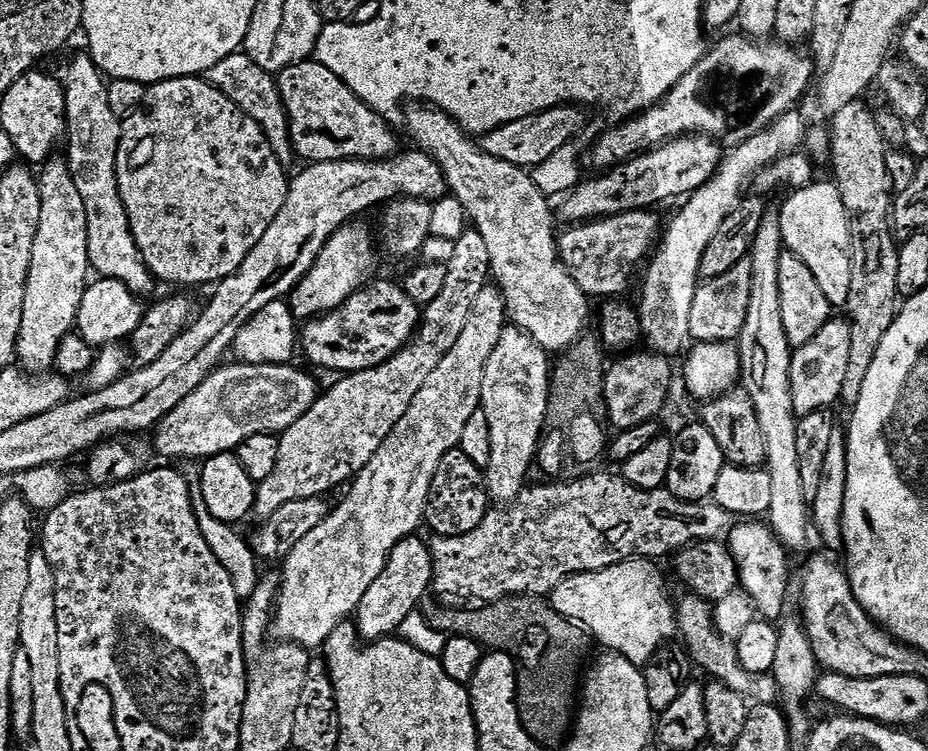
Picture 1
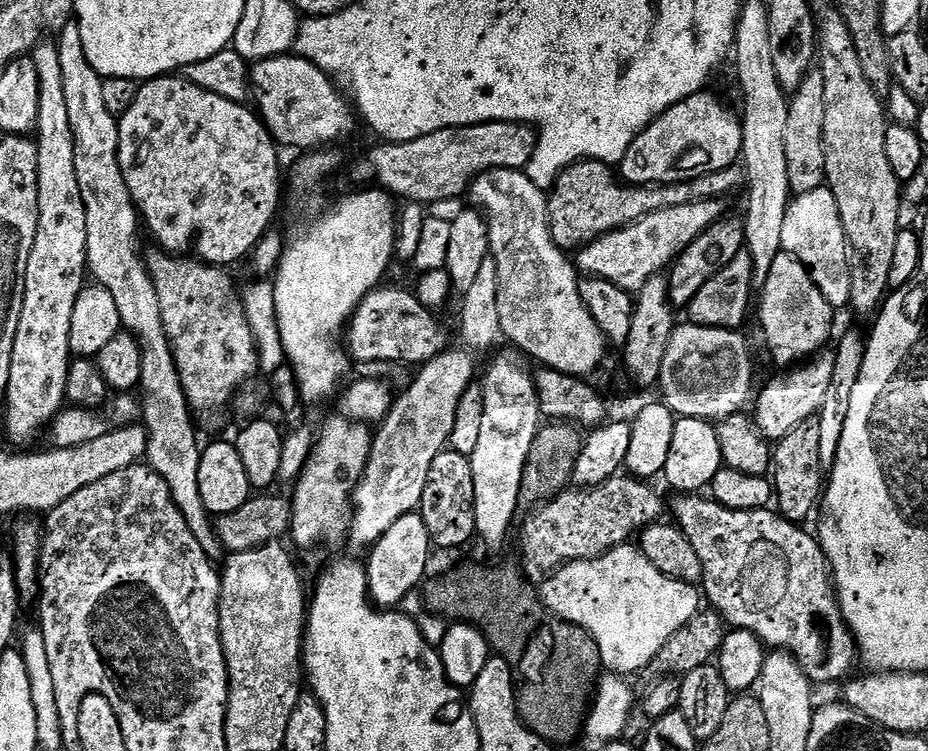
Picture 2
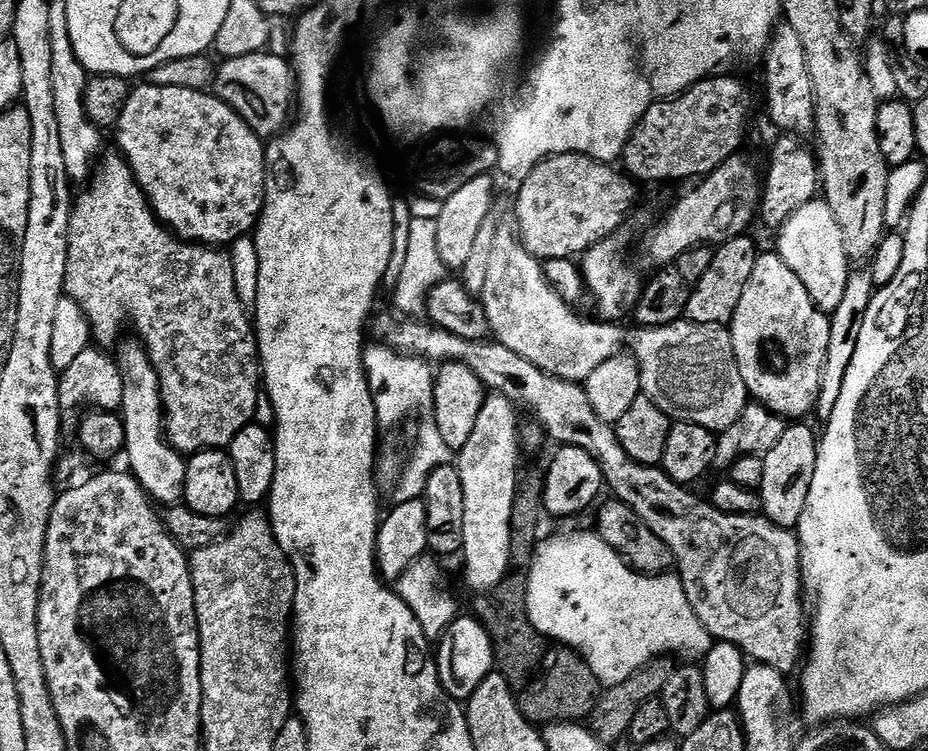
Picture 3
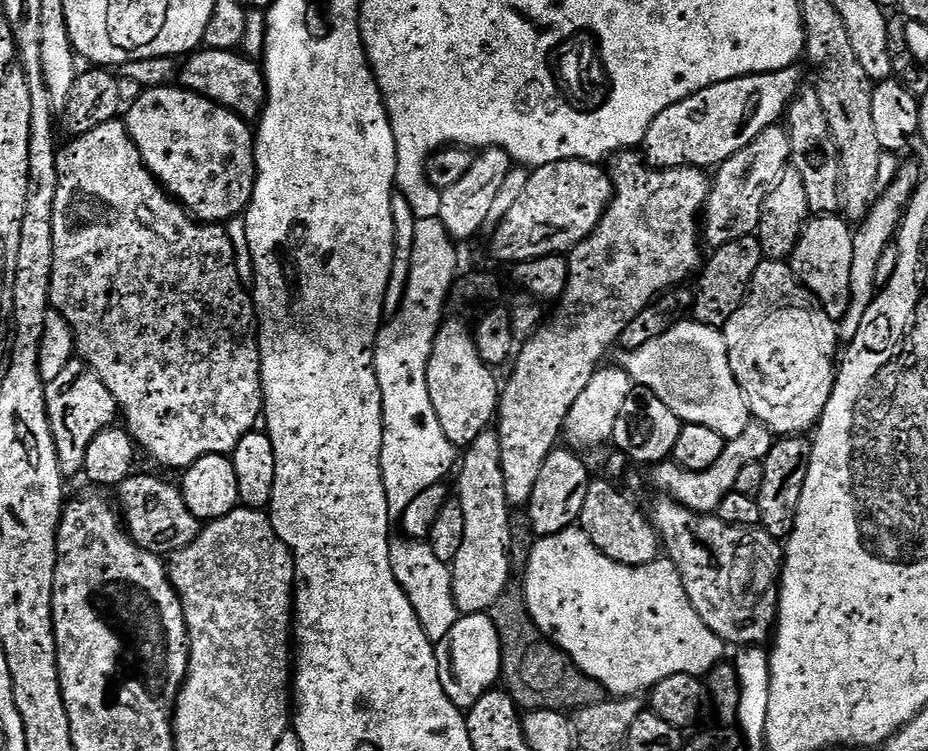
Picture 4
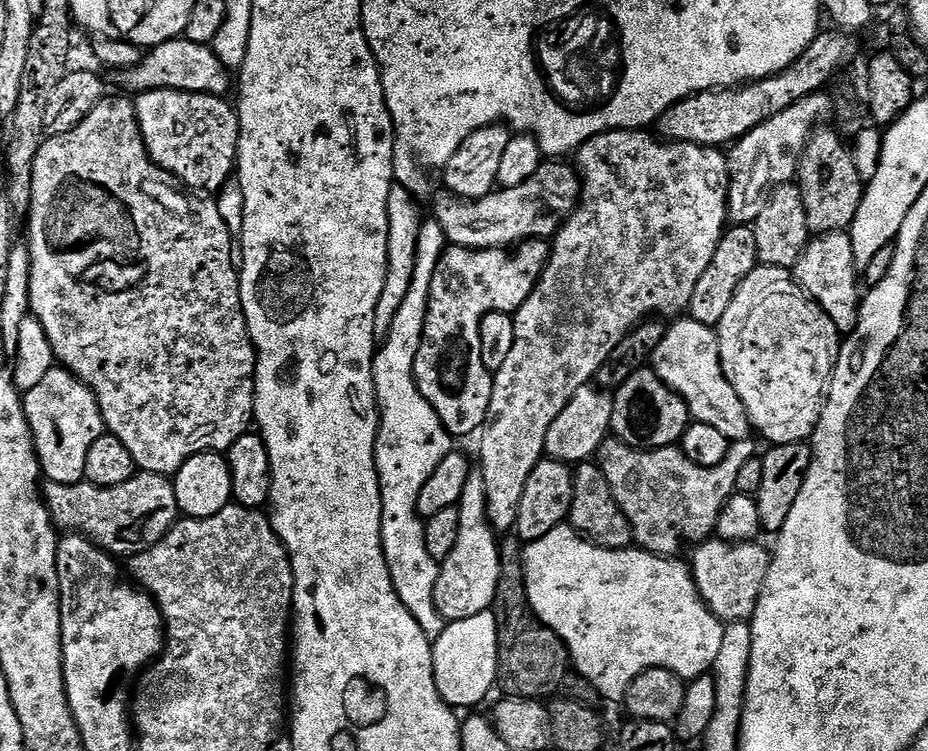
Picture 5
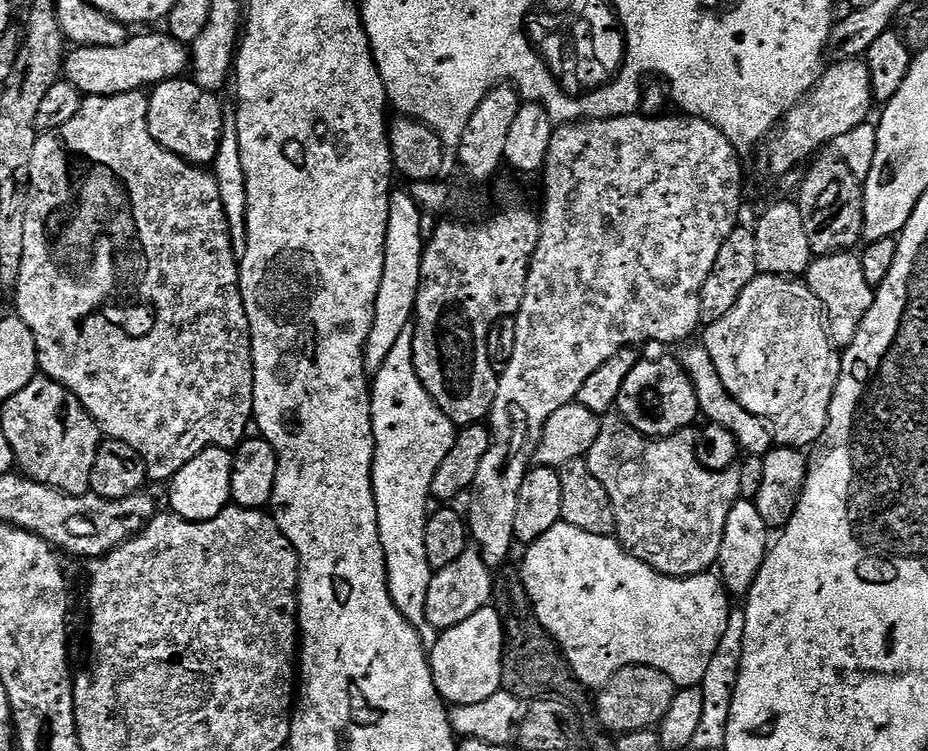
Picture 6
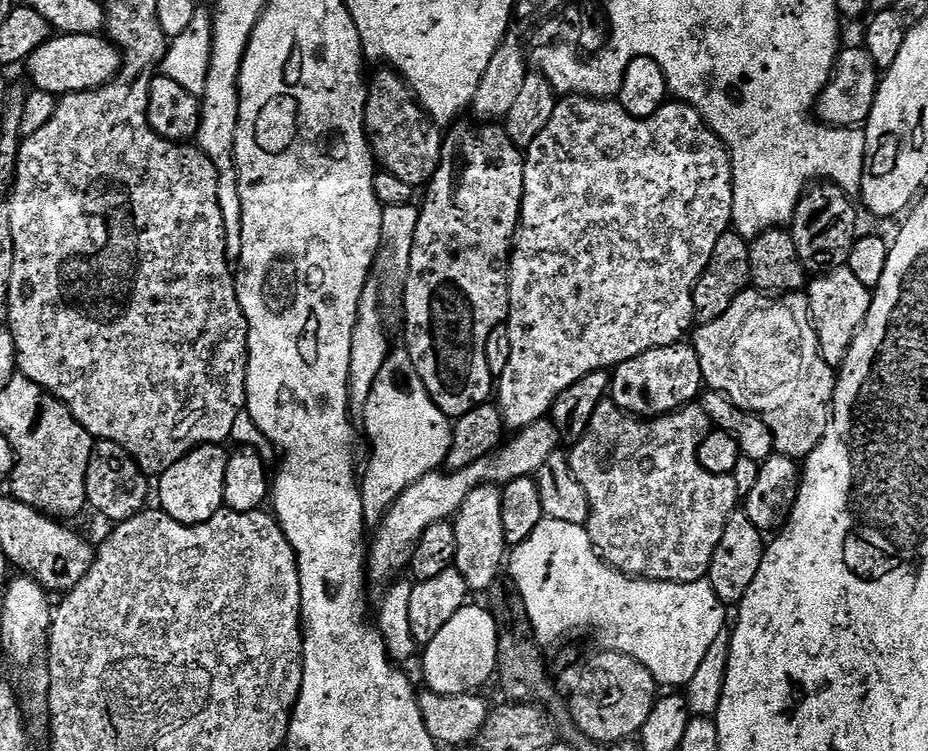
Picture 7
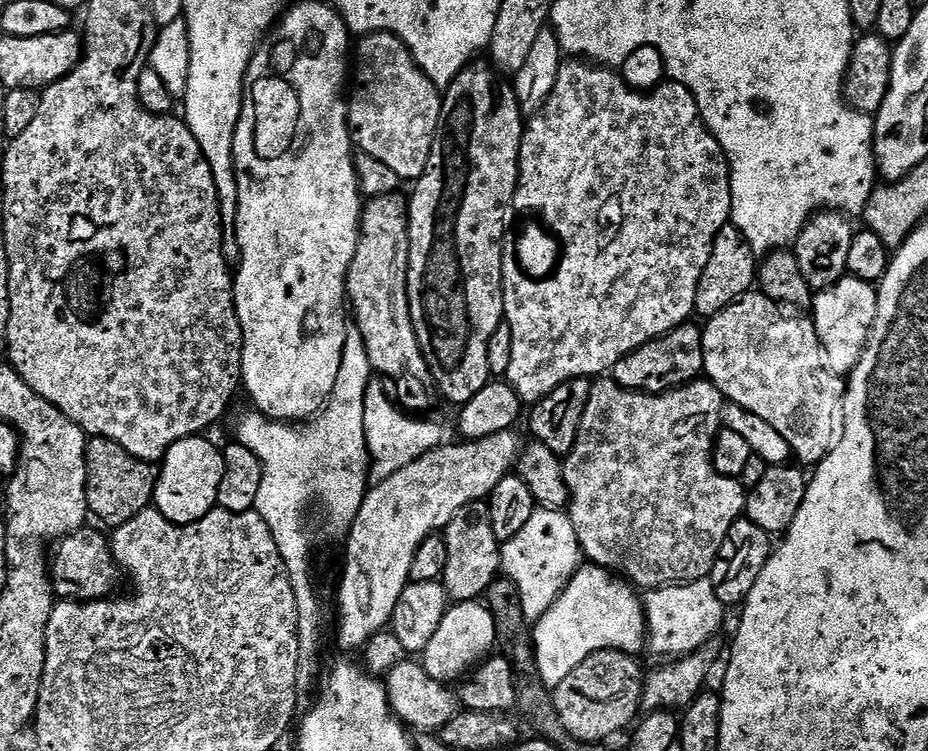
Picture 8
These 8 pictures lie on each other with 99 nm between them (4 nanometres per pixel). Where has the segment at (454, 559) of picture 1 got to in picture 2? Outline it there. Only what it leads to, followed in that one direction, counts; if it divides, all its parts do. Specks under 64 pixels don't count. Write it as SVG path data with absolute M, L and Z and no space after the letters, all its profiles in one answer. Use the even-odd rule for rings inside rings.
M617 474L610 477L605 484L593 488L577 487L575 490L565 490L543 507L538 507L523 521L524 529L520 532L520 548L524 551L524 571L532 578L547 577L557 568L571 564L574 560L593 560L595 556L605 556L610 549L618 547L619 544L629 543L635 532L650 527L652 523L655 525L661 519L659 516L666 512L666 500L664 504L663 498L644 484L647 483L643 479L633 478L628 474Z

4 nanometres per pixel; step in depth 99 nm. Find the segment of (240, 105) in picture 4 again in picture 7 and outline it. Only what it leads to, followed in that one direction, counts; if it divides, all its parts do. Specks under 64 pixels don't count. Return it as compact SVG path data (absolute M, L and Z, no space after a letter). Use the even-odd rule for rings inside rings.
M56 34L32 52L26 61L26 67L33 89L59 98L69 96L72 92L89 92L103 84L109 84L120 73L121 63L119 48L103 35Z

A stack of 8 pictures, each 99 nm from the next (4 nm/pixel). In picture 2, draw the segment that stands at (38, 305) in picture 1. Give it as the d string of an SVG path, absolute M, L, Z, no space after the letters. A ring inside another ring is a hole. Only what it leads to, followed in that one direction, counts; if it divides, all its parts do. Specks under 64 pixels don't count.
M44 42L34 52L36 69L40 72L38 82L38 118L34 129L34 139L38 150L38 218L36 219L36 237L30 250L30 262L26 262L26 278L24 279L24 301L22 302L22 318L18 322L18 334L14 338L14 354L10 358L10 382L6 403L8 409L4 412L4 424L8 427L8 436L18 443L24 444L32 440L40 431L51 425L52 419L59 414L66 404L66 378L70 363L70 322L74 306L81 291L86 287L86 269L88 267L88 235L86 234L86 206L82 202L82 190L78 186L78 174L74 170L74 130L70 130L70 114L66 110L66 90L62 86L62 66L58 66L58 50L55 43Z

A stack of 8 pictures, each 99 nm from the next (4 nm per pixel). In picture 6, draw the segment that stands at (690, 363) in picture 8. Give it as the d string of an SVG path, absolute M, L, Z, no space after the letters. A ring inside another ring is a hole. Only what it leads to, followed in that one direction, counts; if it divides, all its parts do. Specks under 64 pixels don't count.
M675 355L664 356L661 360L641 359L630 374L626 374L626 382L622 382L622 390L616 399L616 408L630 427L653 438L672 436L683 428L692 428L696 416L698 420L701 415L694 382Z

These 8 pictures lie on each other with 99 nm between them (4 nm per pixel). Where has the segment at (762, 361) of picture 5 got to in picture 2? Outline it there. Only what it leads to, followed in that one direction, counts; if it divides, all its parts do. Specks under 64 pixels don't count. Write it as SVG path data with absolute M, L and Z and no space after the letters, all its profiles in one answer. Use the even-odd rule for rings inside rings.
M782 251L774 258L774 266L770 266L770 274L758 292L758 308L760 304L760 328L764 331L764 344L776 364L796 366L807 361L825 347L828 335L832 332L832 315L834 309L822 298L822 290L813 282L812 276L789 252Z

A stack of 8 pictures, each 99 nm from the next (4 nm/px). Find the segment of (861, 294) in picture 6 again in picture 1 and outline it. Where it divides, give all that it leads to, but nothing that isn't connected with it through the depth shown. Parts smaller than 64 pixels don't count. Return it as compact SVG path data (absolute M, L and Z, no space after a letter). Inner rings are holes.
M813 182L793 191L789 196L789 200L778 208L785 249L806 262L822 294L826 294L833 306L847 305L850 298L852 225L842 202L842 194L838 194L835 183Z

